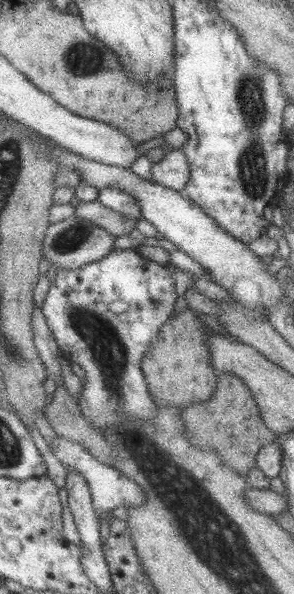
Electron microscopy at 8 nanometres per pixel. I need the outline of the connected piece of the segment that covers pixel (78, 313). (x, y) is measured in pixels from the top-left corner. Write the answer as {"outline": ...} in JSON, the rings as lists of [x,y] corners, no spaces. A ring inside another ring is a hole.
{"outline":[[[114,249],[107,256],[97,260],[97,262],[80,266],[73,270],[67,270],[66,268],[59,268],[55,279],[50,285],[49,292],[43,303],[42,313],[45,315],[46,321],[50,326],[51,332],[57,341],[60,352],[65,359],[71,362],[76,362],[85,370],[85,385],[82,386],[80,397],[78,400],[82,415],[97,429],[111,428],[116,424],[127,422],[127,420],[140,420],[146,422],[157,414],[156,404],[149,394],[147,382],[141,368],[141,363],[144,354],[150,350],[150,346],[158,339],[159,331],[161,327],[172,317],[174,314],[173,306],[177,302],[177,292],[175,291],[175,279],[171,277],[171,270],[166,265],[157,264],[147,258],[139,256],[135,249]],[[113,302],[123,302],[127,308],[123,312],[113,312],[109,306]]]}

